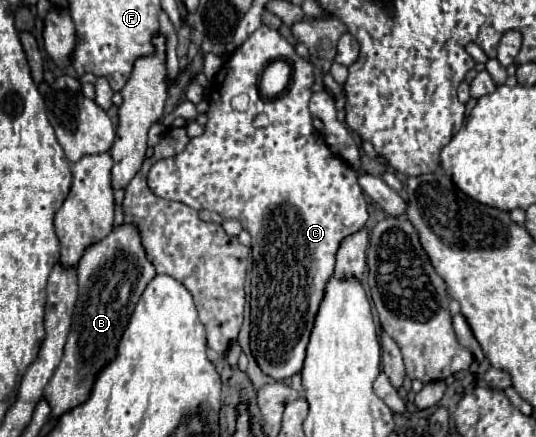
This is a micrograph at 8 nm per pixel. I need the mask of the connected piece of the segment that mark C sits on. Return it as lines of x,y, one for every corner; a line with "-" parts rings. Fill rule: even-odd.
261,26
257,28
235,52
233,56
225,62
225,66
217,72
217,76
211,80
209,84
209,112
207,112
207,124
205,124
205,132
197,138
193,138
187,148
173,156
173,158
165,158
165,160
159,160
151,166
149,170
149,176
147,176
147,182
149,182
149,188
155,196
159,198
165,198
165,200
177,200
177,202
183,202
187,204
189,208
193,210
211,210
211,212
217,212
219,216
223,216
225,220
227,218
235,218
241,222
243,230
247,230
251,234
251,240
253,240
253,278
251,278
251,354
253,358
257,360
257,366
263,370
263,374
267,374
269,378
273,380
285,380
285,378
291,378
295,374
301,372
303,368
303,360
305,360
305,348
307,348
307,342
309,342
309,336
311,336
311,330
313,330
313,322
315,322
315,316
317,316
317,310
319,310
319,304
323,300
323,294
325,294
325,286
329,282
329,278
333,276
333,268
335,268
335,252
337,248
341,246
343,238
359,232
367,220
369,220
369,212
367,212
367,202
365,202
365,196
357,184
357,174
355,170
343,160
339,158
337,154
333,154
329,150
329,146
325,144
323,136
313,128
311,124
311,114
309,114
309,98
311,98
311,86
313,86
313,66
309,64
309,60
301,58
295,48
273,28
269,26
-
273,60
289,60
293,64
293,76
291,76
291,86
287,90
287,94
281,94
277,98
263,98
259,94
259,86
257,86
257,78
261,76
263,68
273,62

